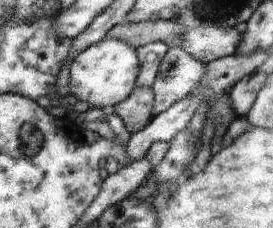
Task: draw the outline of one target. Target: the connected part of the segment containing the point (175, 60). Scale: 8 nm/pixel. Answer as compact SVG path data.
M181 46L169 47L153 82L152 117L168 111L173 104L187 97L200 84L206 67Z

